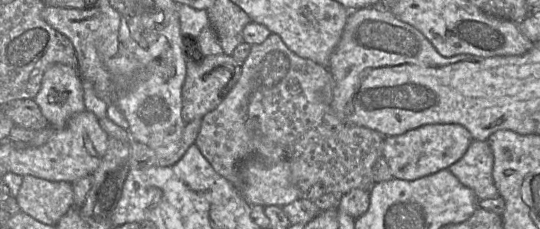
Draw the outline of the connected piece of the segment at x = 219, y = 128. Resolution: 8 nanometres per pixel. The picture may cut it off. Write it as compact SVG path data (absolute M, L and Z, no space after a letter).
M271 33L264 42L251 46L248 57L241 64L241 73L238 81L222 102L214 110L204 115L194 144L210 163L214 171L230 182L239 193L241 191L241 165L245 160L249 158L280 160L282 152L290 165L291 180L293 184L300 189L303 196L305 196L309 189L317 183L321 184L325 188L326 193L333 193L337 196L342 196L353 189L370 190L374 184L372 168L375 162L383 156L383 144L384 139L387 136L383 136L380 132L366 127L346 124L338 119L331 109L332 93L333 78L327 67L321 66L312 60L296 55L286 46L278 34Z

